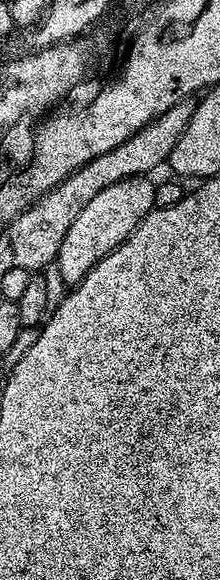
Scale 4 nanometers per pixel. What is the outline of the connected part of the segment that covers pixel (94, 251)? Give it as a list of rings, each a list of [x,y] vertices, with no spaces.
[[[133,175],[124,181],[116,181],[116,185],[108,185],[80,209],[76,221],[68,233],[64,233],[64,241],[60,241],[60,253],[56,260],[58,275],[66,282],[73,285],[84,281],[84,277],[108,253],[112,253],[127,239],[133,231],[142,224],[148,212],[153,211],[155,180],[146,175]]]

